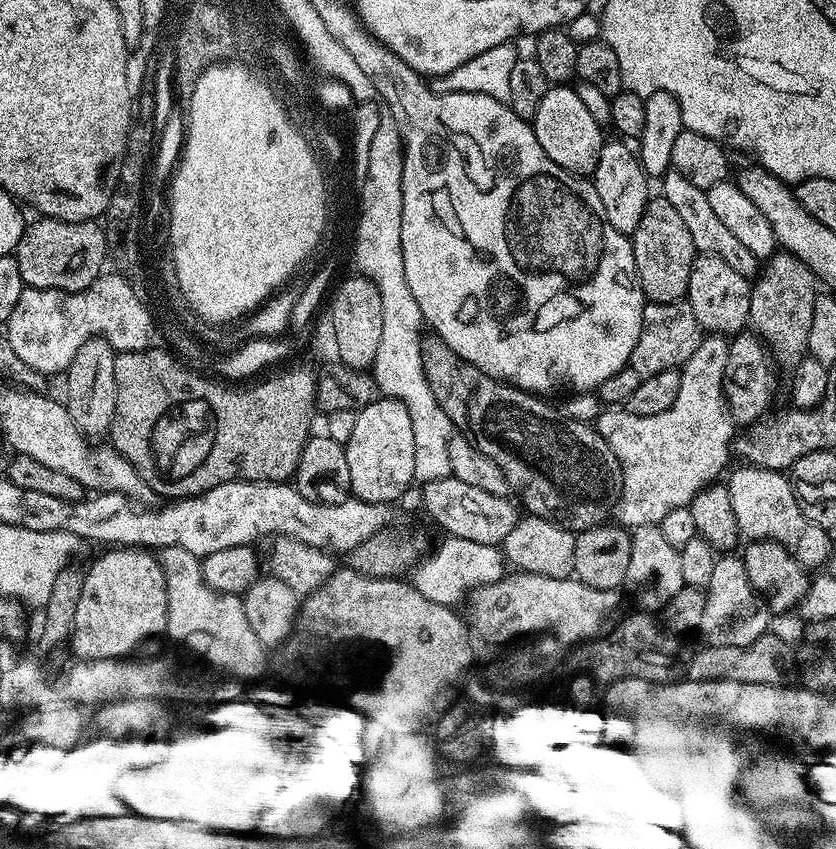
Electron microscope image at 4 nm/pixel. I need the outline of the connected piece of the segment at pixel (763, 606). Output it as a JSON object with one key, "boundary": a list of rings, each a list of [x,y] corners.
{"boundary":[[[724,554],[717,559],[714,574],[710,574],[710,582],[704,592],[704,601],[706,610],[702,610],[702,622],[698,632],[708,639],[705,641],[713,648],[730,646],[745,648],[750,646],[750,642],[754,642],[769,631],[770,608],[761,594],[752,588],[742,559],[737,555]]]}

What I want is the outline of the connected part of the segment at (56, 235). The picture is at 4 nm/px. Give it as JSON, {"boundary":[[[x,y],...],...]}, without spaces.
{"boundary":[[[36,218],[25,227],[14,255],[19,274],[27,287],[52,289],[57,294],[83,292],[101,275],[106,258],[106,243],[101,240],[98,226],[91,220],[55,220]]]}

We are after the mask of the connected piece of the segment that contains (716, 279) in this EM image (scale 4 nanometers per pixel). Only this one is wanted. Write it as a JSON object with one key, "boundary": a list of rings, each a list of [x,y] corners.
{"boundary":[[[705,255],[696,264],[696,269],[688,272],[686,304],[691,308],[701,329],[708,334],[740,334],[749,327],[750,298],[753,285],[749,277],[738,274],[717,256]]]}

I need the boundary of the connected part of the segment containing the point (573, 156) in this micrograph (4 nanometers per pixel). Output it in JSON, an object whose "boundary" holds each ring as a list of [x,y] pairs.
{"boundary":[[[572,86],[549,87],[542,106],[534,121],[536,143],[544,155],[552,159],[565,173],[591,177],[600,161],[600,151],[604,148],[606,137],[600,133],[600,124],[588,104],[575,92]]]}

